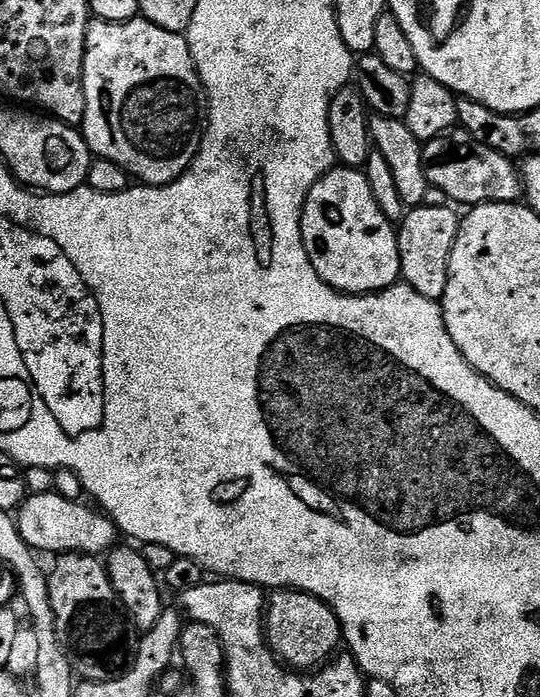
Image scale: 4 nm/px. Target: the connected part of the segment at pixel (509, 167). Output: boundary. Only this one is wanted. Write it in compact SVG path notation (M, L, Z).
M453 130L436 136L423 145L424 173L431 187L442 190L453 205L511 204L522 196L522 185L517 165L498 150L482 146L469 132Z

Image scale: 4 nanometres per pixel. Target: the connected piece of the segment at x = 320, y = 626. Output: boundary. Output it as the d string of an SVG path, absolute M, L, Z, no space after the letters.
M279 589L268 598L265 609L265 636L278 660L294 670L310 670L327 661L341 645L343 632L328 604L296 589Z

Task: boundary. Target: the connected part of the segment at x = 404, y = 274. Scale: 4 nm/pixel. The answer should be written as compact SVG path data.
M426 206L405 211L398 224L398 254L400 255L400 274L403 283L410 285L422 298L443 301L448 281L450 254L454 250L454 242L458 238L461 217L456 216L457 209L449 206Z

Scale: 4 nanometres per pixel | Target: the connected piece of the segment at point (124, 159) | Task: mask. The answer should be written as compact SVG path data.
M143 18L127 20L121 24L115 24L109 20L93 19L88 25L84 47L84 93L86 94L86 114L82 131L84 140L88 143L88 149L93 157L118 162L118 166L122 166L122 170L126 170L133 181L144 186L159 186L174 182L192 165L192 159L200 153L200 143L206 127L206 97L200 75L196 72L196 63L190 54L187 35L162 30L162 26Z

